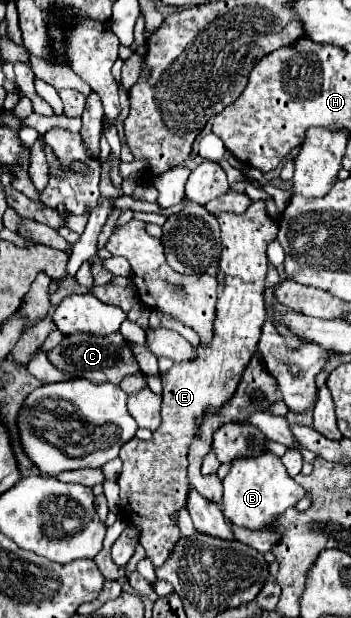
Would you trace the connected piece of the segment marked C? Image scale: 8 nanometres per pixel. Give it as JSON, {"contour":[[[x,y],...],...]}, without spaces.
{"contour":[[[120,332],[108,334],[108,336],[92,336],[92,334],[70,334],[66,336],[56,348],[46,352],[48,360],[62,372],[72,374],[74,378],[86,378],[94,384],[112,382],[120,384],[120,380],[128,374],[138,372],[138,366],[134,362],[134,356],[128,348],[128,342]]]}

